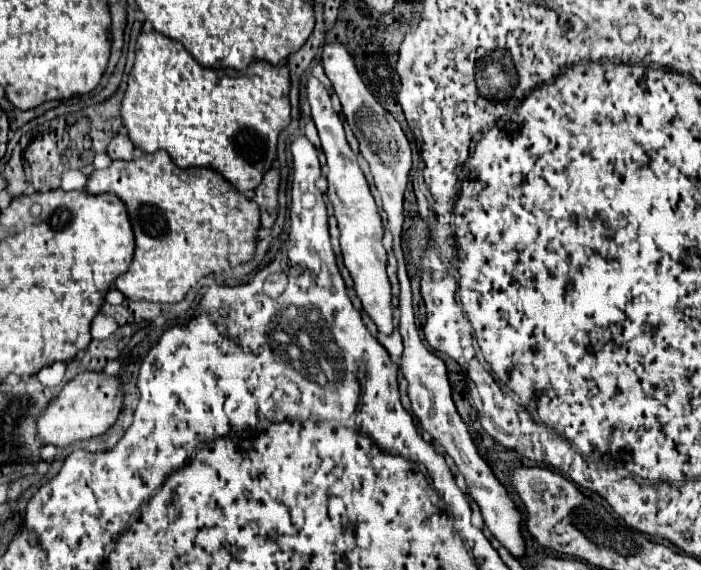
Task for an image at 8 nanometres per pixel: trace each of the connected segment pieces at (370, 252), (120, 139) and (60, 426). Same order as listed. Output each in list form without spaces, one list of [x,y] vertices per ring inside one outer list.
[[[309,77],[307,81],[307,99],[311,105],[311,117],[317,125],[319,137],[321,137],[321,149],[327,155],[327,165],[329,165],[329,189],[327,195],[333,205],[333,215],[339,223],[341,231],[341,253],[343,253],[343,263],[349,269],[353,283],[357,285],[357,297],[363,303],[363,309],[367,315],[373,319],[377,329],[385,335],[391,335],[393,331],[393,315],[391,315],[391,285],[385,273],[387,267],[387,251],[381,243],[383,239],[383,227],[381,227],[381,217],[377,213],[375,199],[369,191],[369,183],[359,167],[357,155],[349,149],[343,125],[337,117],[337,113],[331,107],[331,97],[327,89],[319,83],[317,77]]]
[[[115,135],[115,137],[111,139],[111,143],[107,145],[107,155],[109,155],[111,159],[125,159],[125,161],[129,161],[129,159],[133,159],[133,155],[135,155],[135,147],[133,147],[133,143],[129,141],[127,135]]]
[[[85,373],[71,379],[59,395],[49,401],[45,411],[37,417],[37,439],[43,445],[67,447],[83,439],[97,437],[105,433],[117,419],[123,405],[123,397],[119,391],[119,379],[103,373]]]

